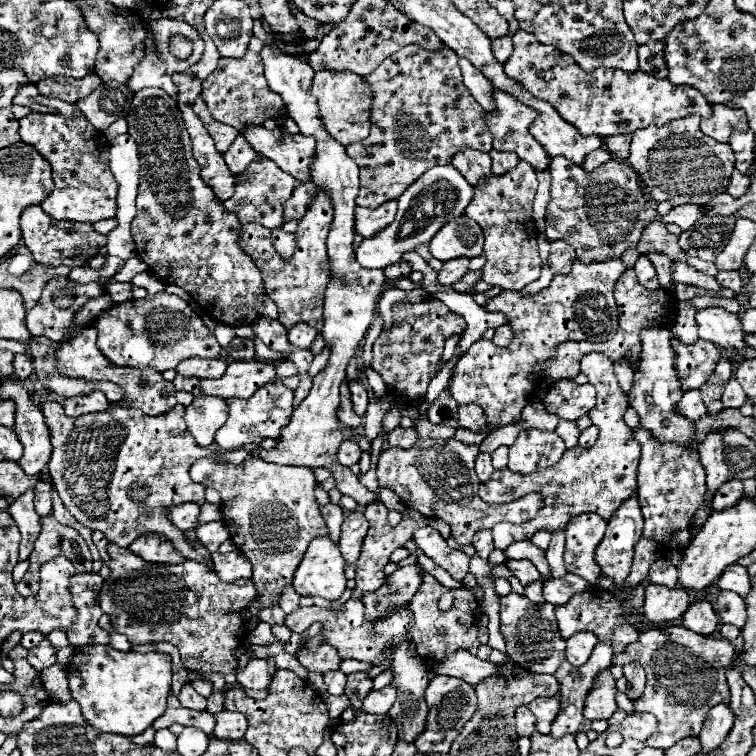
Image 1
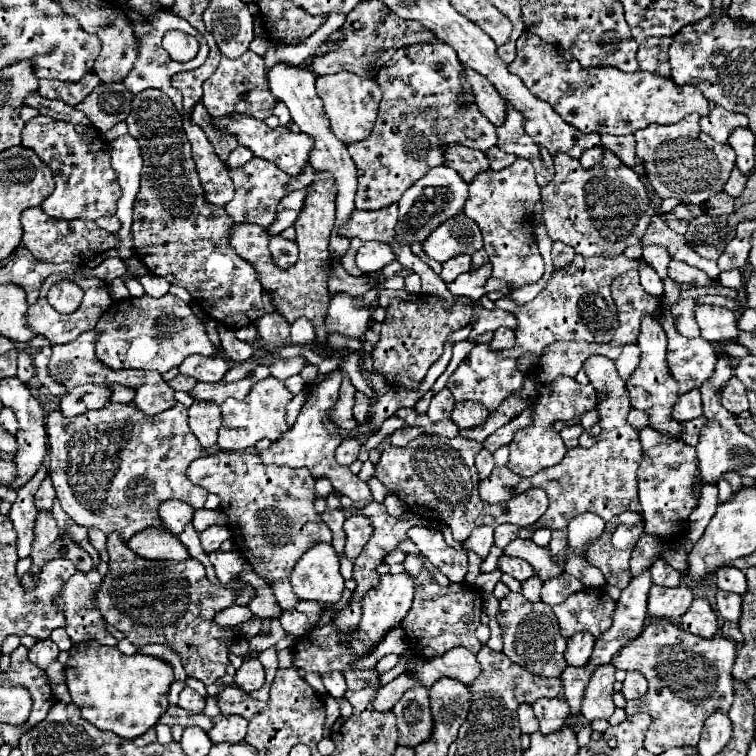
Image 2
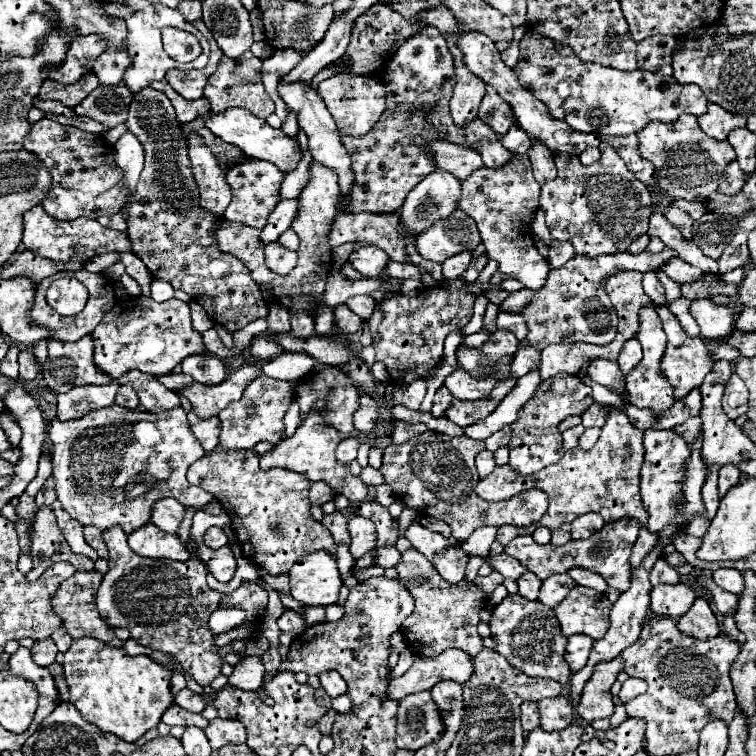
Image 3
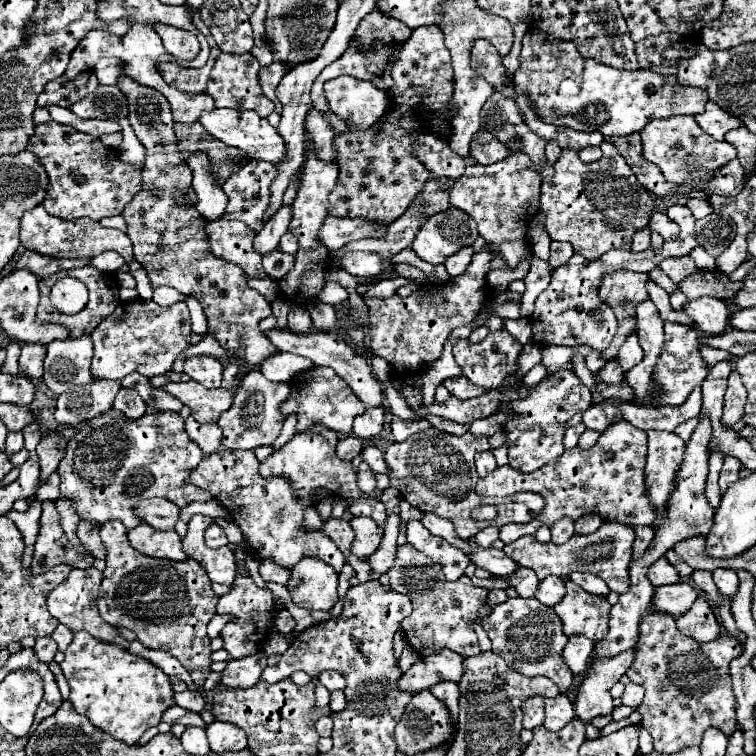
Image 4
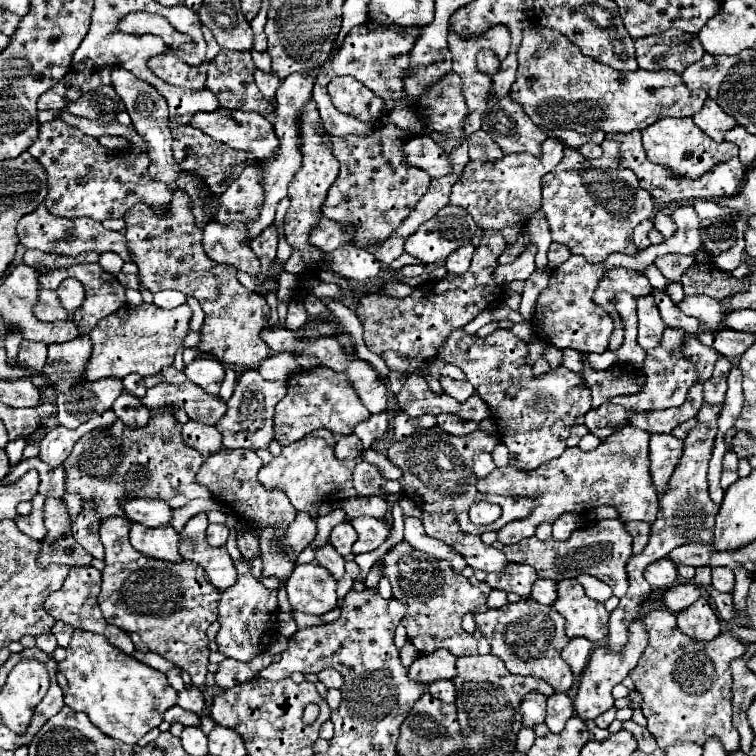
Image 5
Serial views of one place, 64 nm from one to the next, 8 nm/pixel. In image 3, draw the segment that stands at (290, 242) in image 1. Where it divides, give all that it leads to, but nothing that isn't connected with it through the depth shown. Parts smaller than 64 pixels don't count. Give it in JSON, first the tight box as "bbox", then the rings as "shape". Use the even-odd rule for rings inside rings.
{"bbox":[264,242,296,274],"shape":[[[278,242],[268,244],[264,248],[264,256],[266,256],[266,266],[278,274],[288,274],[296,266],[296,252],[282,248]]]}

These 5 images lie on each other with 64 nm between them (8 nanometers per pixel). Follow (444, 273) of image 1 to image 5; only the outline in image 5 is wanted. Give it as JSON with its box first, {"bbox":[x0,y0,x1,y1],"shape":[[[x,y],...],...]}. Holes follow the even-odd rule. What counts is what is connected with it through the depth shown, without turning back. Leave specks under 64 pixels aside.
{"bbox":[446,244,474,274],"shape":[[[464,244],[462,248],[454,250],[450,256],[448,256],[448,262],[446,262],[446,270],[450,274],[464,274],[468,268],[470,268],[470,260],[472,260],[472,254],[474,254],[474,246],[472,244]]]}

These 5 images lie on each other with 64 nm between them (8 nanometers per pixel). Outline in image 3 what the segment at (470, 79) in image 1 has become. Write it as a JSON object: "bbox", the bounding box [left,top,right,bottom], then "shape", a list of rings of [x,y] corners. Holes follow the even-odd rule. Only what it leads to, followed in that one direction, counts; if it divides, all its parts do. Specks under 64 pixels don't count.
{"bbox":[478,86,518,136],"shape":[[[486,86],[486,96],[482,98],[478,116],[480,120],[484,120],[484,124],[490,124],[490,128],[494,128],[498,136],[504,136],[512,124],[518,124],[514,120],[510,104],[506,104],[492,86]]]}

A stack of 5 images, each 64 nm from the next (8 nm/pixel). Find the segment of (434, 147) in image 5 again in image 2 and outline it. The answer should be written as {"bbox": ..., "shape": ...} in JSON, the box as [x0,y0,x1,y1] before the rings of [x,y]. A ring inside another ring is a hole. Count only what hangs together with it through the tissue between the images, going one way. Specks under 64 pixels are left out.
{"bbox":[444,144,490,182],"shape":[[[450,144],[450,148],[446,148],[444,164],[456,170],[464,182],[470,182],[478,172],[484,172],[490,168],[482,152],[466,148],[466,146],[458,146],[458,144]]]}

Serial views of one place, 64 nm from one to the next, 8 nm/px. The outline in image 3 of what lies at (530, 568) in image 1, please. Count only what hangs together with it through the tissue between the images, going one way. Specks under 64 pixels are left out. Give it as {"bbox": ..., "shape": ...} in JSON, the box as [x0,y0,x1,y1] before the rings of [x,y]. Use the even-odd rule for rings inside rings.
{"bbox":[486,552,526,580],"shape":[[[504,552],[498,554],[498,556],[494,556],[494,558],[486,556],[486,560],[490,562],[492,570],[500,572],[504,578],[512,578],[512,580],[516,580],[518,576],[522,576],[522,574],[526,572],[526,568],[524,568],[518,560],[514,560],[512,556],[506,556]]]}

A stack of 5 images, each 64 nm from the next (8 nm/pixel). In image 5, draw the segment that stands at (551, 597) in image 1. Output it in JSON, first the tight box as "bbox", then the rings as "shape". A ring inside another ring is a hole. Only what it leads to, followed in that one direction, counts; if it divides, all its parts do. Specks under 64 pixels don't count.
{"bbox":[530,580,558,606],"shape":[[[536,580],[534,588],[530,592],[530,598],[534,598],[540,604],[546,604],[546,606],[550,606],[556,596],[558,596],[556,594],[556,584],[552,580]]]}

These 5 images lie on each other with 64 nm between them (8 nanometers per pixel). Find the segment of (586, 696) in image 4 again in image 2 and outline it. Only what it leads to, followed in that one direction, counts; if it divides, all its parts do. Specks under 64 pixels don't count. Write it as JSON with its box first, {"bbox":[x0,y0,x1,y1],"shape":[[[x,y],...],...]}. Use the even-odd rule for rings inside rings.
{"bbox":[580,664,616,722],"shape":[[[612,664],[598,666],[590,678],[590,684],[586,686],[584,698],[582,698],[582,710],[580,714],[592,722],[596,718],[610,718],[616,710],[612,702],[612,686],[614,686],[614,672],[616,668]]]}

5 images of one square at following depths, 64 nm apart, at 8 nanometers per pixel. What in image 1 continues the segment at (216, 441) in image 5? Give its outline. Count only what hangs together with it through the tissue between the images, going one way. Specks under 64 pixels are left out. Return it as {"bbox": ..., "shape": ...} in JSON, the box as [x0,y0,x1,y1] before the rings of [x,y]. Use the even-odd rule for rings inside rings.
{"bbox":[186,396,228,446],"shape":[[[214,396],[194,398],[194,402],[186,408],[186,424],[190,434],[196,438],[200,446],[212,446],[214,434],[220,426],[224,426],[228,418],[226,400]]]}

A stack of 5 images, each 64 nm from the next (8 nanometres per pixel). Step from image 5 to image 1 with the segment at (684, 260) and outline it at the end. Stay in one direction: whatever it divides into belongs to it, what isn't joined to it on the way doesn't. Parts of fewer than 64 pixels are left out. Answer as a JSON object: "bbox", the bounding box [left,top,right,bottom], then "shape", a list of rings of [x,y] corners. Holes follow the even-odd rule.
{"bbox":[672,262,720,292],"shape":[[[672,262],[672,280],[674,282],[682,282],[682,284],[692,284],[710,292],[720,290],[720,284],[716,282],[716,278],[706,276],[704,272],[698,272],[696,268],[688,266],[686,262]]]}

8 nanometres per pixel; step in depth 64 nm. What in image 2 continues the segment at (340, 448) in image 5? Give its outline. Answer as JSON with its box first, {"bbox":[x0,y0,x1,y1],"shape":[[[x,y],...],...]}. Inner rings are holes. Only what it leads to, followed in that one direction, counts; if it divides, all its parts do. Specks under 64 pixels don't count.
{"bbox":[336,438,360,466],"shape":[[[346,438],[346,440],[342,440],[342,444],[336,448],[336,460],[338,460],[338,464],[342,464],[342,466],[350,466],[350,464],[358,458],[358,452],[360,452],[360,442],[354,440],[354,438]]]}

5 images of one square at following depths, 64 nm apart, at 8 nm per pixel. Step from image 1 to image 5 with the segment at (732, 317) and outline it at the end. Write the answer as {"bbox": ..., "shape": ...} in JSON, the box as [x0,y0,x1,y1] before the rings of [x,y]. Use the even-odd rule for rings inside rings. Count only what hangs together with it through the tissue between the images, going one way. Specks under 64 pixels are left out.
{"bbox":[676,296,724,330],"shape":[[[684,296],[682,302],[676,304],[686,316],[694,316],[702,322],[704,328],[708,330],[716,330],[720,328],[722,320],[724,320],[724,312],[722,312],[722,304],[710,296]]]}

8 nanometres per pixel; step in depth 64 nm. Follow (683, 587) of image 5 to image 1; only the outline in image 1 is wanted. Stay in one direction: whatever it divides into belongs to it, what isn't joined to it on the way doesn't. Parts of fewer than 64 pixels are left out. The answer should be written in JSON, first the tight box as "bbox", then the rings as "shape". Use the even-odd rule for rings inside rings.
{"bbox":[644,584,690,622],"shape":[[[648,584],[644,616],[650,622],[670,622],[678,620],[690,606],[690,596],[684,588],[666,588],[658,584]]]}

